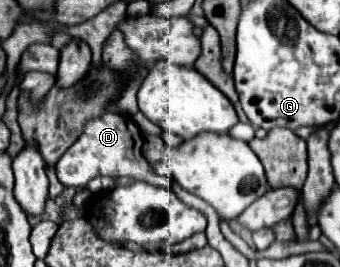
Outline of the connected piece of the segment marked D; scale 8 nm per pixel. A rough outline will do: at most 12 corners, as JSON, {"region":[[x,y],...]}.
{"region":[[106,111],[54,167],[64,187],[134,177],[170,188],[134,121]]}

